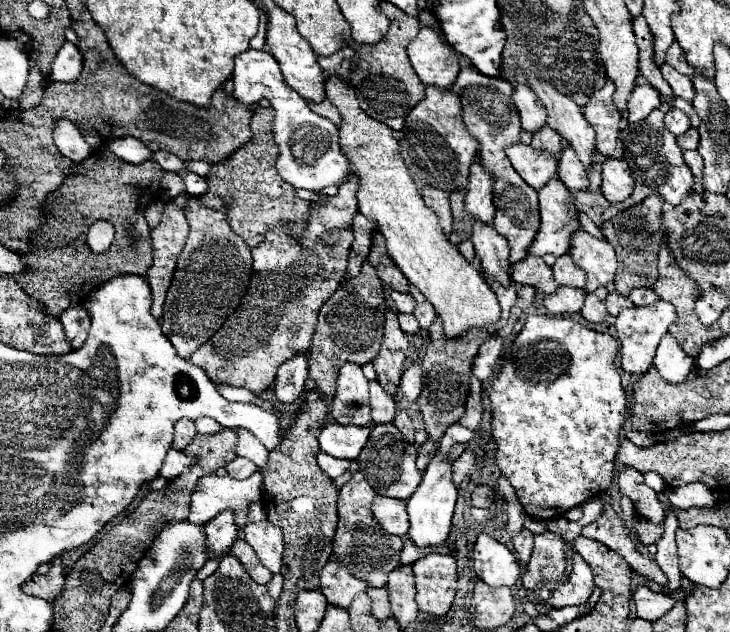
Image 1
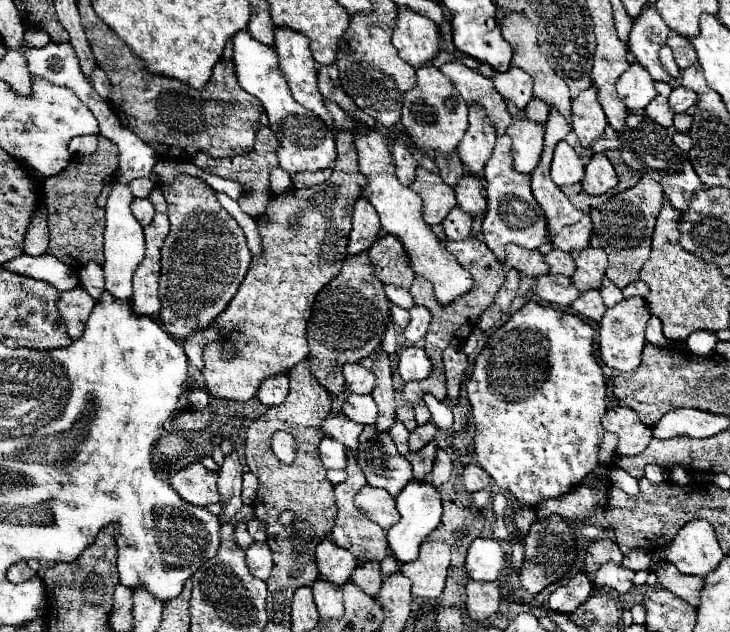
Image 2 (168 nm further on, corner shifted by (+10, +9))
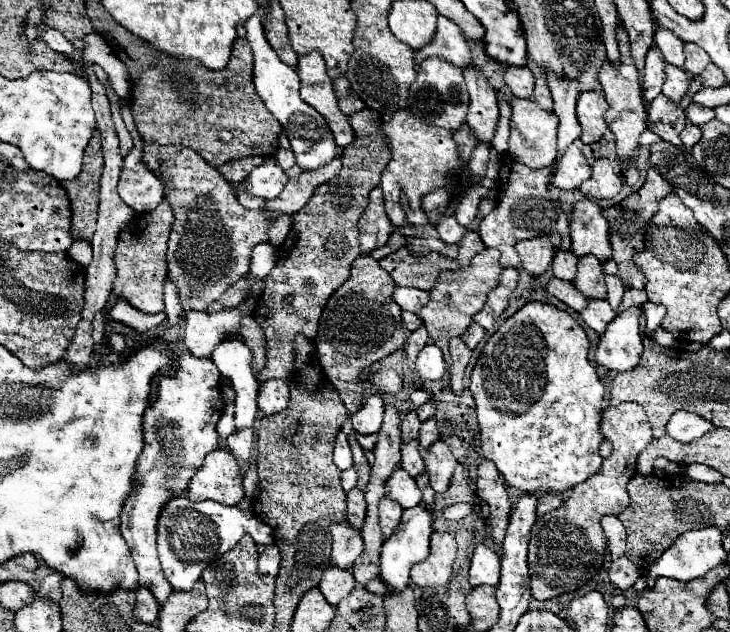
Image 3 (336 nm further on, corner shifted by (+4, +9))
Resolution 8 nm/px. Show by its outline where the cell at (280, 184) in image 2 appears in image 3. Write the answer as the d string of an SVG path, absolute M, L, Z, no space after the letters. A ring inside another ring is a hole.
M278 149L278 151L276 151L276 161L280 163L282 169L290 169L290 167L296 163L294 153L292 153L290 149Z

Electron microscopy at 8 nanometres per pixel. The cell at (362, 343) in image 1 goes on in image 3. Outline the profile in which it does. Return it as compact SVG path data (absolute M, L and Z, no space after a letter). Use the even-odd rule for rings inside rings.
M360 255L352 263L350 279L334 291L322 311L318 335L314 339L318 349L318 363L328 381L340 393L348 415L354 415L362 407L364 369L376 361L382 361L406 343L406 331L400 317L402 309L392 299L394 287L394 279L378 265L376 259L370 255Z

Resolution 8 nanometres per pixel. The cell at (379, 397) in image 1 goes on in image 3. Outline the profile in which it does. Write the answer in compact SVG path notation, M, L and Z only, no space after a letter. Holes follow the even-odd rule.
M370 395L364 401L364 407L358 411L358 415L350 417L350 423L356 433L372 435L380 431L382 419L384 419L384 401L380 395Z

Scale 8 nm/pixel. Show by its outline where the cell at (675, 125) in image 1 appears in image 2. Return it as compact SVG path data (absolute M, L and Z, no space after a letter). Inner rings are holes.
M676 87L670 93L668 103L674 113L684 113L688 107L692 107L696 103L696 97L694 97L694 91L686 91L684 87Z

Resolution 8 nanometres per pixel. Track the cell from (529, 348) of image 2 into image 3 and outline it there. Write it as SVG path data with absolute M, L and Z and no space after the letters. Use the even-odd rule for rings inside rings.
M538 301L526 303L506 319L484 345L472 369L470 391L476 401L482 455L496 463L508 485L524 493L564 493L600 469L602 457L598 447L604 439L600 433L604 385L588 361L588 349L586 331L566 311Z

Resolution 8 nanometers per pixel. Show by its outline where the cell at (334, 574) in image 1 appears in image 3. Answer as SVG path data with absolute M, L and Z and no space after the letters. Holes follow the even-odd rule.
M334 523L330 527L332 531L332 563L344 569L350 569L352 563L360 557L364 551L362 535L358 529L354 529L350 523Z

